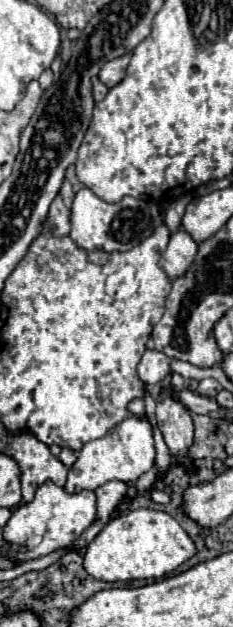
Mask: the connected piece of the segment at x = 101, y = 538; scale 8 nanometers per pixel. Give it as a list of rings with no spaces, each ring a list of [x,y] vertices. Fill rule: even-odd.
[[[150,508],[128,510],[118,518],[112,518],[96,538],[86,546],[84,570],[96,580],[126,582],[138,578],[162,578],[176,570],[182,562],[196,554],[190,536],[168,514]]]

